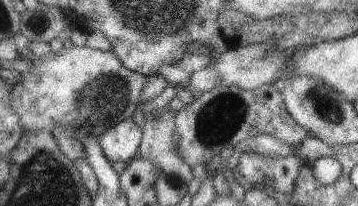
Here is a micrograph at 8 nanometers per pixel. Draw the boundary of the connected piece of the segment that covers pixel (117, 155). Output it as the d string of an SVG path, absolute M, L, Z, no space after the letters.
M137 118L108 125L101 137L105 155L113 162L123 161L127 164L140 156L143 141L143 127Z

